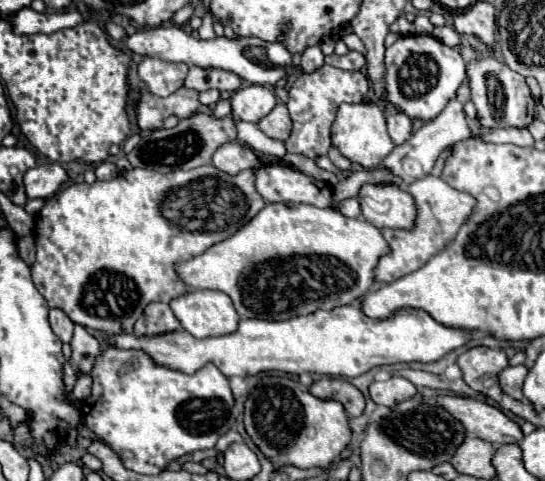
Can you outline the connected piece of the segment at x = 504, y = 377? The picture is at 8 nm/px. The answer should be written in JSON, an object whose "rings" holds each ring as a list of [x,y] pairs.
{"rings":[[[507,366],[503,372],[499,372],[499,384],[501,384],[503,392],[509,394],[511,398],[523,400],[521,386],[523,386],[525,376],[527,376],[527,368],[525,366]]]}

